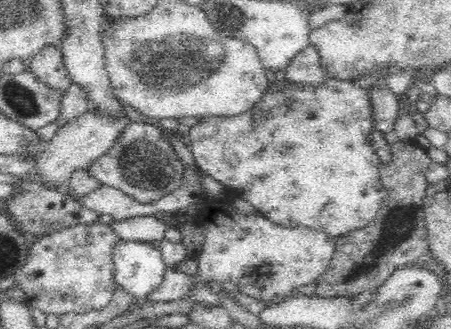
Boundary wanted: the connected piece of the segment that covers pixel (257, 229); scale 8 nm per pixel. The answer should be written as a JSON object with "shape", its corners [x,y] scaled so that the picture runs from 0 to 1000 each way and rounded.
{"shape":[[[412,502],[406,517],[404,559],[390,578],[384,578],[379,590],[368,590],[361,602],[328,620],[304,614],[297,602],[271,584],[271,578],[246,565],[226,562],[217,578],[200,584],[202,590],[186,596],[182,605],[155,593],[151,553],[137,559],[137,565],[129,565],[122,578],[133,578],[140,590],[166,602],[184,626],[191,626],[197,638],[208,638],[217,650],[244,650],[262,675],[266,669],[279,669],[279,663],[297,663],[297,657],[337,657],[337,650],[346,650],[348,644],[386,650],[386,644],[412,641],[424,629],[439,635],[432,650],[435,669],[430,672],[446,681],[452,736],[448,739],[443,772],[432,781],[439,790],[437,827],[417,836],[384,824],[384,818],[370,812],[368,827],[364,827],[359,869],[346,875],[346,881],[337,881],[333,894],[324,894],[324,909],[337,912],[337,918],[377,918],[377,912],[399,912],[401,906],[415,909],[417,894],[430,875],[459,875],[461,857],[479,857],[479,863],[514,857],[519,869],[528,869],[528,881],[537,894],[548,894],[554,906],[565,906],[592,927],[612,924],[634,903],[654,897],[654,881],[661,881],[661,875],[696,863],[696,857],[703,857],[707,839],[725,827],[732,787],[743,769],[745,723],[736,723],[729,711],[710,705],[707,699],[678,693],[676,687],[625,687],[608,681],[599,675],[599,666],[570,641],[563,641],[559,650],[548,650],[525,638],[517,629],[508,605],[490,605],[490,599],[481,605],[468,602],[452,584],[452,574],[446,574],[441,514],[435,502]]]}

